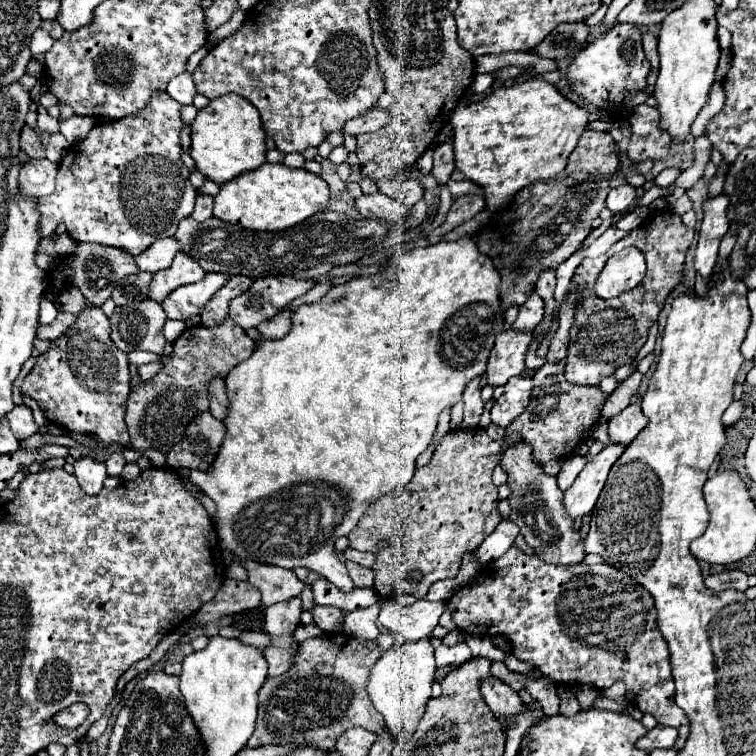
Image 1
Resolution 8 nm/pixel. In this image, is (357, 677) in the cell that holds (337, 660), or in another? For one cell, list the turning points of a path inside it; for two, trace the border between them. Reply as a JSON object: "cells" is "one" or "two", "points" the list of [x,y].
{"cells":"one","points":[[347,669]]}

